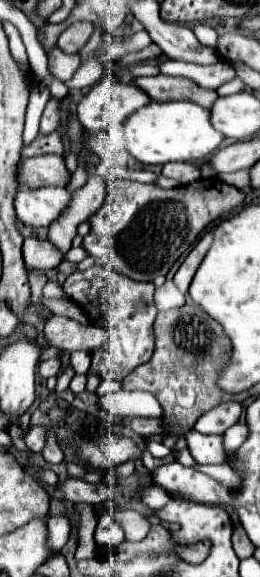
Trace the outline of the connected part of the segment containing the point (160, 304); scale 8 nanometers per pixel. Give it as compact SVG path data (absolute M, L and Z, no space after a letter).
M167 279L157 291L155 291L155 307L157 311L169 311L185 305L185 295L173 285L171 279Z

